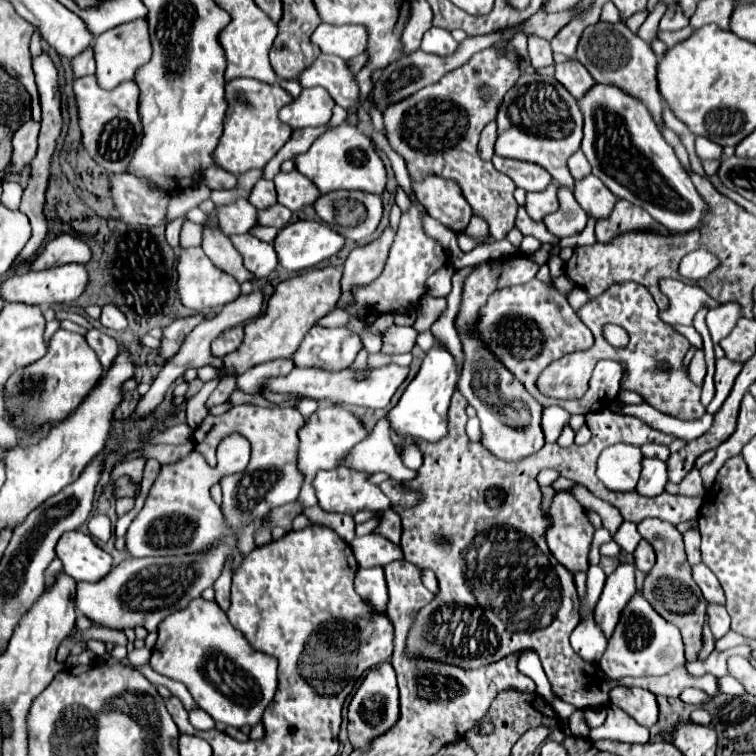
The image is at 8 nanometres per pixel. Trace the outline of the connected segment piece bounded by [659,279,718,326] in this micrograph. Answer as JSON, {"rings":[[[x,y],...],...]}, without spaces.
{"rings":[[[662,279],[659,282],[660,290],[668,296],[668,308],[660,312],[660,318],[666,324],[684,324],[692,326],[694,314],[700,306],[708,304],[710,308],[716,308],[718,302],[712,300],[703,288],[696,285],[685,284],[679,280]]]}

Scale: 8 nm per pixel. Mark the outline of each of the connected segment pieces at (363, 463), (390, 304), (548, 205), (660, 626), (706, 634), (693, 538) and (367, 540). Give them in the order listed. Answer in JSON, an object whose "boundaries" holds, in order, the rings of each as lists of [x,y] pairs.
{"boundaries":[[[[386,418],[378,420],[374,430],[368,434],[368,438],[360,442],[358,446],[354,446],[344,466],[362,470],[368,474],[386,472],[392,480],[398,480],[398,482],[410,482],[412,478],[416,478],[416,470],[406,468],[400,456],[396,454],[392,440],[390,440]]],[[[410,202],[410,208],[400,218],[398,232],[388,254],[388,262],[384,264],[384,274],[380,274],[376,282],[370,282],[368,286],[356,286],[356,290],[352,290],[354,300],[352,306],[346,308],[350,316],[356,318],[358,312],[366,308],[372,308],[374,312],[380,314],[390,314],[400,310],[414,310],[420,304],[420,298],[426,294],[428,276],[440,270],[440,266],[448,264],[446,248],[424,232],[424,224],[422,224],[424,214],[426,214],[424,206],[420,206],[418,202]]],[[[554,180],[542,192],[528,192],[526,194],[526,210],[528,210],[530,218],[542,220],[546,214],[554,212],[558,208],[556,192],[558,192],[558,186],[556,186]]],[[[636,592],[628,606],[620,614],[620,622],[612,638],[608,640],[608,648],[600,660],[600,668],[610,678],[622,676],[664,676],[672,668],[686,664],[684,660],[684,644],[680,630],[666,622],[644,598],[642,592]]],[[[706,617],[704,626],[703,626],[703,647],[702,650],[700,650],[700,660],[704,660],[708,654],[711,654],[711,652],[715,649],[715,639],[712,634],[710,634],[710,628],[708,626],[708,617]]],[[[690,528],[684,532],[684,544],[686,544],[686,554],[688,562],[694,566],[700,562],[700,532],[698,528]]],[[[378,532],[356,536],[350,543],[350,547],[360,568],[386,566],[388,562],[402,558],[400,546],[390,542],[386,536]]]]}

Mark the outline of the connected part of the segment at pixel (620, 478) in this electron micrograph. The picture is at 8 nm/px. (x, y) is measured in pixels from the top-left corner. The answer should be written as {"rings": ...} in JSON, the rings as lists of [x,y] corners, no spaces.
{"rings":[[[614,444],[608,446],[598,458],[598,478],[614,492],[634,492],[640,478],[642,452],[638,446]]]}

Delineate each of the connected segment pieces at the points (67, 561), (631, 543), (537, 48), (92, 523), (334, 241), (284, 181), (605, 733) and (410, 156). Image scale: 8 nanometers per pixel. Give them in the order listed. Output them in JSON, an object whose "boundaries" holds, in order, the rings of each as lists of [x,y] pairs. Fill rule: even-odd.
{"boundaries":[[[[80,530],[62,534],[56,546],[56,554],[64,564],[64,572],[76,582],[96,582],[114,568],[112,556],[96,546],[96,542]]],[[[624,522],[624,524],[618,528],[614,540],[620,544],[620,548],[622,548],[624,552],[634,552],[636,546],[638,546],[638,542],[642,540],[642,536],[638,534],[636,524],[632,524],[632,522]]],[[[536,36],[528,38],[528,54],[534,68],[546,68],[554,64],[554,52],[548,40],[540,40]]],[[[92,516],[88,520],[88,530],[92,536],[96,536],[102,542],[108,542],[112,538],[112,528],[108,516]]],[[[314,220],[294,222],[282,228],[274,240],[278,262],[288,272],[300,272],[316,266],[318,262],[334,256],[342,246],[344,236]]],[[[292,170],[288,174],[284,174],[284,172],[276,174],[274,184],[276,184],[276,192],[278,192],[278,202],[284,204],[286,208],[290,208],[292,212],[314,204],[316,198],[320,196],[318,188],[306,176],[302,176],[298,170]]],[[[614,704],[606,707],[606,722],[597,728],[590,730],[589,737],[595,741],[598,738],[612,738],[612,740],[620,740],[620,742],[636,742],[636,744],[644,744],[650,742],[650,734],[648,728],[640,726],[636,720],[632,720],[626,712]]],[[[486,48],[472,56],[464,66],[448,72],[438,84],[426,86],[414,96],[392,104],[384,110],[384,126],[388,132],[390,146],[408,162],[412,178],[424,178],[426,174],[440,174],[460,184],[464,198],[472,210],[486,218],[490,234],[502,240],[512,228],[516,218],[514,182],[500,174],[492,162],[484,162],[478,156],[478,138],[482,128],[494,120],[498,102],[520,78],[520,70],[514,54],[500,54],[494,48]],[[486,86],[488,100],[480,88]]]]}

